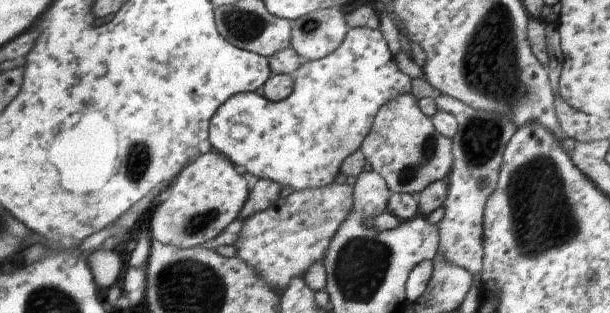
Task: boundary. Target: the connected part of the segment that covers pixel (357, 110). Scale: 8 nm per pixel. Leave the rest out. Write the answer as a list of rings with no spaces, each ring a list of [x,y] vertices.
[[[354,27],[348,30],[347,37],[343,40],[343,43],[337,50],[331,52],[324,58],[305,62],[294,75],[294,88],[291,95],[283,101],[272,102],[269,101],[264,95],[256,94],[255,92],[243,92],[235,94],[225,100],[224,104],[215,112],[215,115],[210,121],[208,140],[212,145],[212,151],[217,152],[219,155],[230,160],[230,162],[238,169],[244,172],[249,172],[255,175],[259,179],[270,179],[280,183],[283,186],[285,192],[299,191],[307,188],[325,187],[326,185],[335,183],[335,178],[340,172],[341,164],[343,160],[350,156],[353,152],[356,152],[362,146],[362,143],[366,140],[367,134],[369,134],[372,128],[375,116],[381,109],[382,105],[391,101],[402,93],[411,93],[411,79],[403,74],[401,70],[396,66],[394,60],[394,54],[389,50],[389,46],[383,38],[383,34],[379,29],[369,29],[366,27]]]

